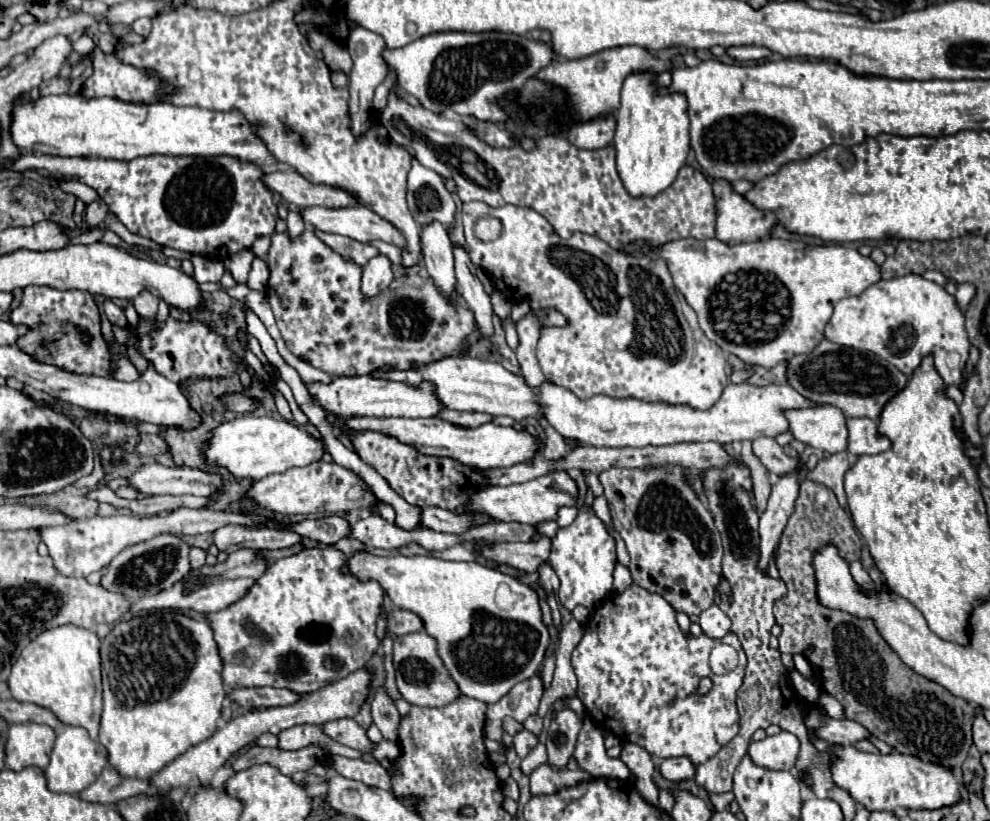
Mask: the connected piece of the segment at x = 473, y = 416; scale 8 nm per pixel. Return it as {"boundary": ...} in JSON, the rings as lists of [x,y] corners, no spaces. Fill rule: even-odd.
{"boundary":[[[444,408],[440,414],[440,418],[452,422],[452,424],[458,424],[458,426],[464,426],[464,428],[474,428],[474,426],[480,426],[480,424],[486,424],[486,422],[492,422],[494,416],[488,416],[488,414],[480,414],[480,412],[456,412],[456,410],[448,410]]]}

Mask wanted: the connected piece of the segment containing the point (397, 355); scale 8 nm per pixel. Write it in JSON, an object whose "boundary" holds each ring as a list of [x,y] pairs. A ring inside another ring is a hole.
{"boundary":[[[304,230],[296,240],[288,240],[288,232],[274,232],[272,244],[266,256],[270,268],[268,302],[276,316],[278,330],[288,350],[312,364],[314,368],[334,376],[364,376],[376,372],[376,368],[412,368],[412,364],[430,364],[440,356],[466,356],[470,348],[470,336],[476,332],[476,320],[472,310],[460,302],[458,288],[452,294],[442,294],[430,276],[404,274],[392,280],[392,290],[384,290],[374,298],[364,298],[360,292],[362,268],[336,256],[312,230]]]}

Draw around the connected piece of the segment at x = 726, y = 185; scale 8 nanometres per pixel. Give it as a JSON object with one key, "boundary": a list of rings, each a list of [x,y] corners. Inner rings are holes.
{"boundary":[[[714,180],[712,192],[716,198],[716,238],[724,244],[740,244],[740,242],[756,242],[756,240],[768,240],[772,228],[778,224],[776,214],[768,210],[758,210],[752,206],[742,194],[732,190],[732,184],[728,180]]]}

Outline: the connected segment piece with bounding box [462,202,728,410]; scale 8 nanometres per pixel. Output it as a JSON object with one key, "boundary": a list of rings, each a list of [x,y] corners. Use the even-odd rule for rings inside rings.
{"boundary":[[[466,202],[462,204],[462,224],[472,262],[492,274],[496,288],[510,302],[522,302],[530,298],[532,310],[546,312],[552,306],[570,320],[568,326],[548,328],[546,334],[540,336],[536,358],[548,382],[572,390],[578,398],[592,398],[596,394],[606,394],[612,398],[634,396],[646,402],[664,400],[670,404],[688,404],[698,410],[714,406],[714,402],[720,398],[724,386],[728,384],[726,356],[700,330],[694,332],[692,344],[692,328],[684,314],[686,304],[680,292],[676,294],[670,270],[660,256],[624,254],[610,248],[600,238],[584,232],[576,232],[572,238],[564,240],[536,210],[512,204],[492,208],[484,202]],[[482,216],[496,216],[502,220],[502,234],[496,242],[480,242],[474,236],[474,224]]]}

